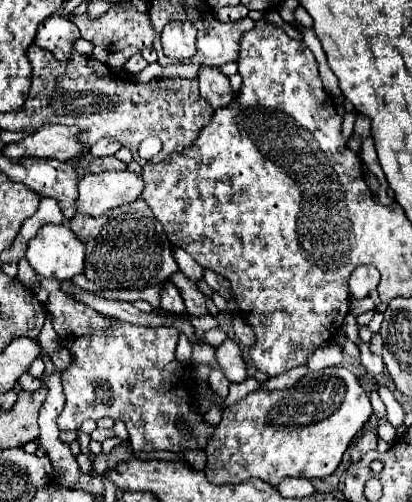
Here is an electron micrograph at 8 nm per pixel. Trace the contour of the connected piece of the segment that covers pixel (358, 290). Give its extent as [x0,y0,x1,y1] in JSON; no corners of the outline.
[349,265,379,299]

